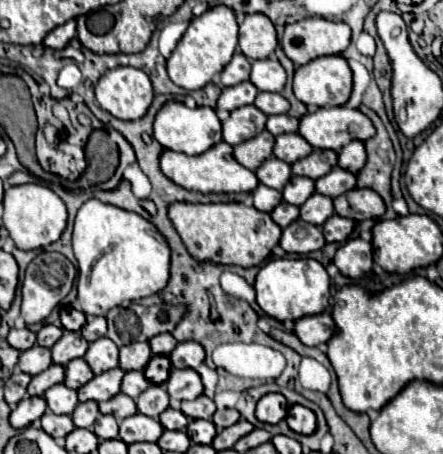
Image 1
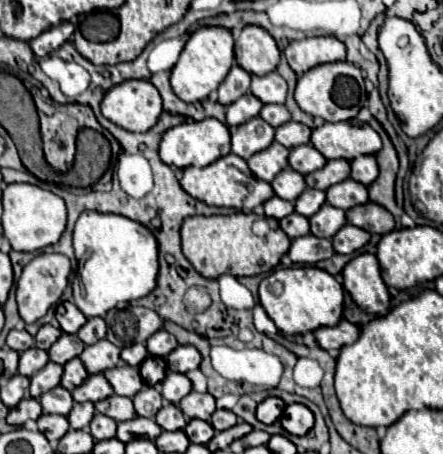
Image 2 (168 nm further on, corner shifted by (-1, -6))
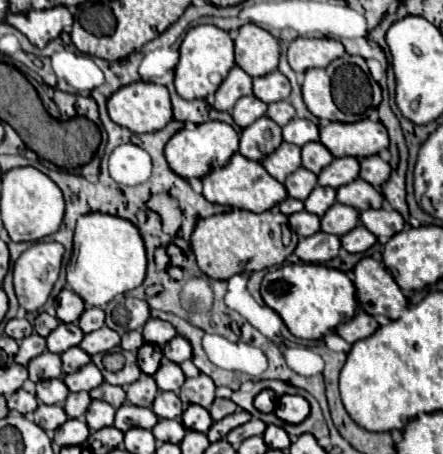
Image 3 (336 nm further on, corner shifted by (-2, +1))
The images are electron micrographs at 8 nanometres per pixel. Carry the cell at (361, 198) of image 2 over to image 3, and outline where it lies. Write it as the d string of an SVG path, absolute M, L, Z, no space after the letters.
M357 178L357 180L353 180L353 184L345 184L345 186L337 188L337 202L353 206L357 210L381 208L383 196L369 182Z

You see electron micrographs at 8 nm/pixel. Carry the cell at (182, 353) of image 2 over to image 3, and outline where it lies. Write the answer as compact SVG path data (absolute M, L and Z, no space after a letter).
M175 336L169 344L163 346L163 356L175 364L181 364L193 358L193 350L191 350L191 344L183 336Z

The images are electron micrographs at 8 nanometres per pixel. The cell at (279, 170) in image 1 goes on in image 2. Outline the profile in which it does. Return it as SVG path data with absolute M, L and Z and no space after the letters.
M288 169L288 171L282 171L282 173L272 181L272 187L274 187L274 193L276 193L280 199L296 201L296 199L300 197L300 193L306 189L306 181L304 181L304 175L300 175L300 173L294 171L294 169Z

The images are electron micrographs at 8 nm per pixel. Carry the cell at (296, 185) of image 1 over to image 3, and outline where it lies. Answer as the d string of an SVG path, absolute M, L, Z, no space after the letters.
M315 186L313 192L309 194L309 198L305 200L305 210L317 216L323 216L325 210L335 202L335 190L333 188L321 188Z

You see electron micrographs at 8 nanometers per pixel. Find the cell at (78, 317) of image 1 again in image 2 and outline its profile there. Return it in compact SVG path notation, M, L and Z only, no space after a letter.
M64 301L56 307L56 319L64 333L78 333L78 329L86 323L84 313L70 301Z

